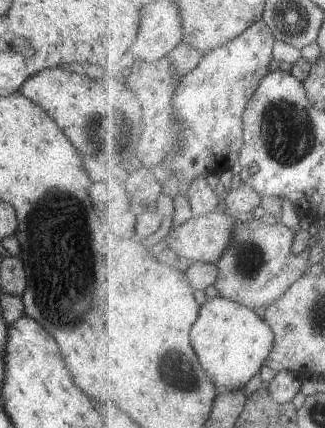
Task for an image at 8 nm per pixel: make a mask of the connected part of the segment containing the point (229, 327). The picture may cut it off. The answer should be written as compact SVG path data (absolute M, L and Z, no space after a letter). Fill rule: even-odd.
M225 296L208 299L203 305L198 322L192 329L192 340L202 364L205 369L208 369L209 375L218 385L219 390L244 390L253 377L262 373L262 369L267 365L276 348L275 331L271 329L271 324L267 319L259 317L254 309Z

